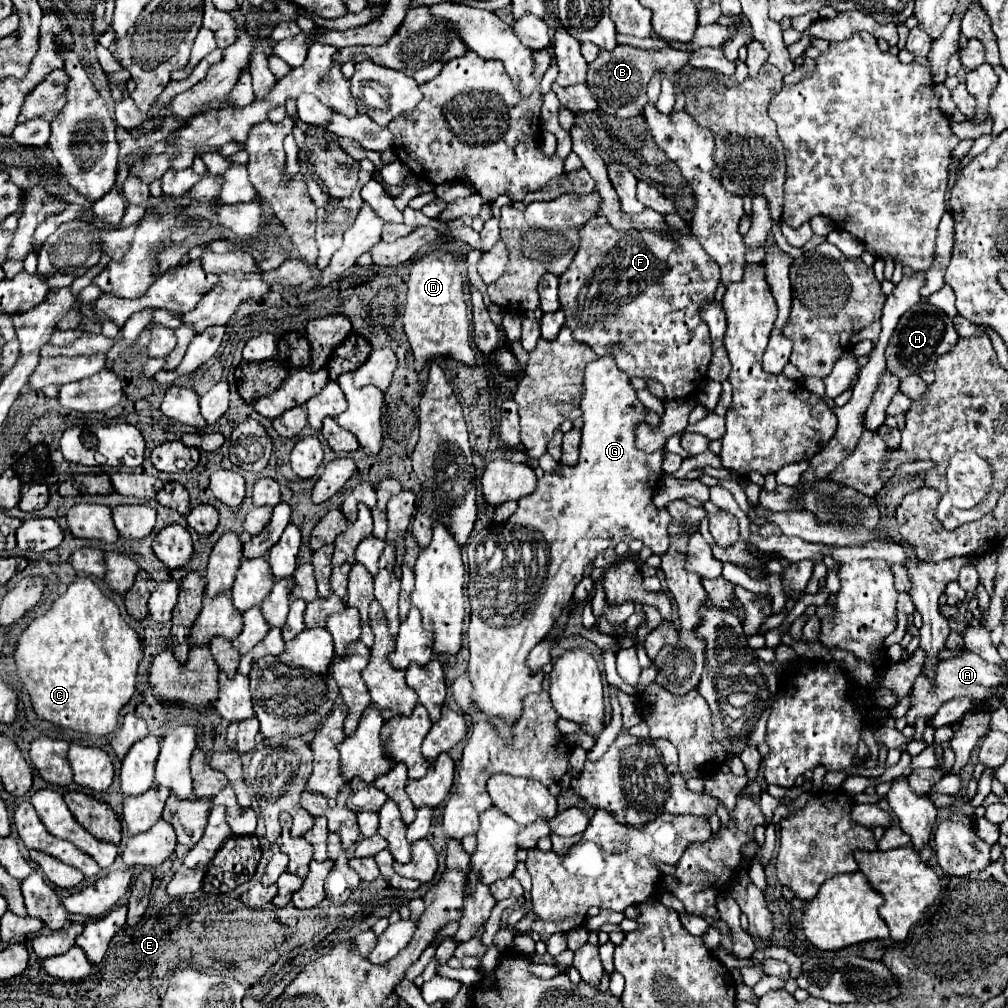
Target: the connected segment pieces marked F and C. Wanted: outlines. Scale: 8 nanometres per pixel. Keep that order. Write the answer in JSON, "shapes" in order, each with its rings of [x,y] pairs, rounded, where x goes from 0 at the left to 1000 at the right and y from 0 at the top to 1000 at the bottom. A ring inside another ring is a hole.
{"shapes":[[[[589,214],[587,218],[583,218],[583,222],[579,222],[579,226],[575,226],[575,246],[563,266],[563,270],[560,270],[556,274],[556,302],[558,308],[562,312],[562,323],[567,327],[569,337],[583,341],[593,353],[599,351],[599,345],[603,339],[617,339],[619,347],[611,349],[611,361],[623,369],[623,373],[635,373],[635,375],[649,375],[651,379],[655,379],[659,383],[659,391],[663,397],[671,397],[671,395],[679,395],[685,393],[687,389],[690,389],[690,381],[696,381],[700,375],[700,367],[706,355],[706,337],[702,333],[702,323],[698,321],[698,317],[694,317],[692,313],[692,306],[694,306],[694,298],[698,298],[698,294],[708,294],[710,284],[714,280],[714,264],[702,254],[702,250],[698,250],[696,242],[692,240],[690,232],[675,232],[669,226],[663,226],[661,230],[649,230],[649,228],[623,228],[623,230],[615,230],[611,226],[607,226],[603,222],[603,218],[599,214]]],[[[83,571],[75,573],[67,585],[52,597],[50,605],[22,627],[14,653],[18,659],[18,671],[32,692],[38,712],[50,714],[63,722],[101,730],[115,722],[121,700],[135,685],[135,663],[141,655],[141,641],[137,629],[119,611],[115,597]]]]}

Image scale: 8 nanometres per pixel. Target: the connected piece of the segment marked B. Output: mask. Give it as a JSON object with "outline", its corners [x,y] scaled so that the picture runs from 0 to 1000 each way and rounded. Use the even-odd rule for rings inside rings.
{"outline":[[[615,44],[607,52],[595,50],[593,58],[583,67],[587,95],[591,97],[593,105],[597,109],[601,109],[603,113],[609,113],[613,117],[627,117],[627,115],[635,113],[639,107],[639,93],[641,93],[645,75],[651,69],[651,63],[655,63],[655,67],[659,67],[659,71],[671,73],[683,63],[685,56],[687,56],[687,52],[677,52],[677,50],[669,50],[669,48],[635,50],[635,48],[619,46],[619,44]]]}

